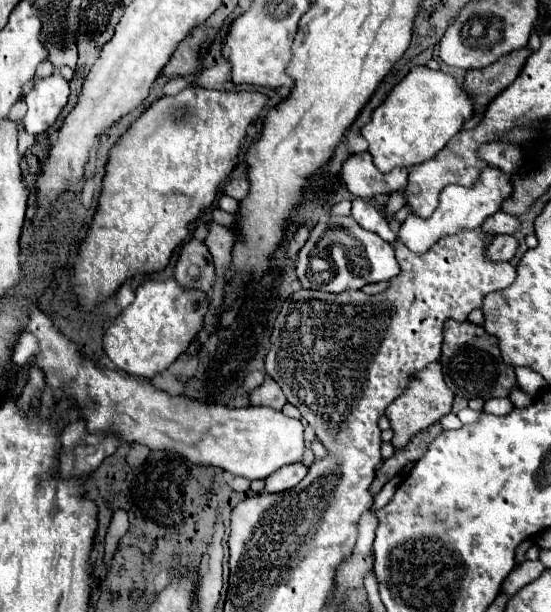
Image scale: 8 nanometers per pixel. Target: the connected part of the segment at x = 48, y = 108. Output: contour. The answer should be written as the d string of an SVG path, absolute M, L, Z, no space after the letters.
M54 73L50 77L38 79L24 97L28 105L28 111L24 115L26 131L32 135L44 133L68 103L68 95L70 85L62 75Z

